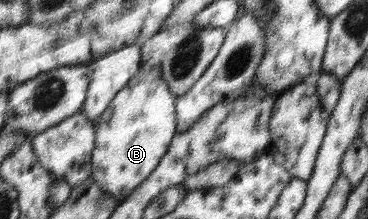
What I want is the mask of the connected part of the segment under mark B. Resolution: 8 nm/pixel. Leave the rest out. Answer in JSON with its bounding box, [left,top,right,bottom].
[91,64,177,200]

